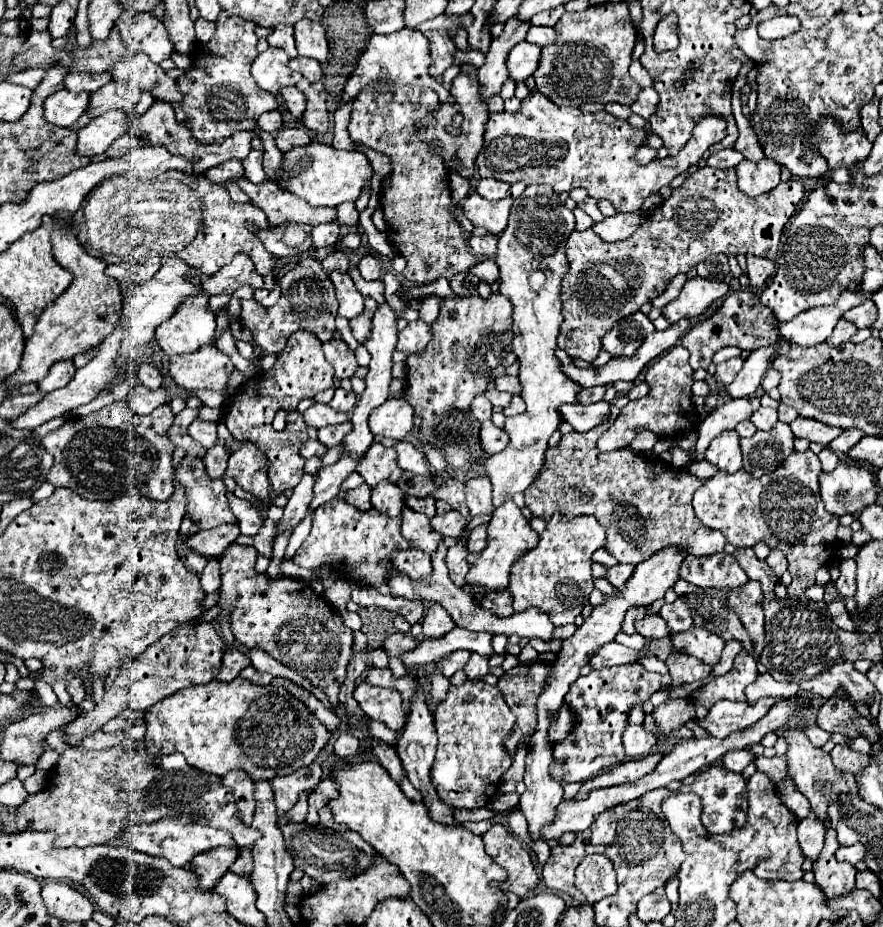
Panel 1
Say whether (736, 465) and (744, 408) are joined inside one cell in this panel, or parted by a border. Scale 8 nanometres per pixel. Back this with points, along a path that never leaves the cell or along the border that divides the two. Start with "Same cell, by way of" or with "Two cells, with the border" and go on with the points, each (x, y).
Two cells, with the border (705, 460), (705, 452), (706, 449), (708, 449), (708, 447), (710, 446), (710, 443), (716, 437), (719, 437), (723, 432), (735, 430)

